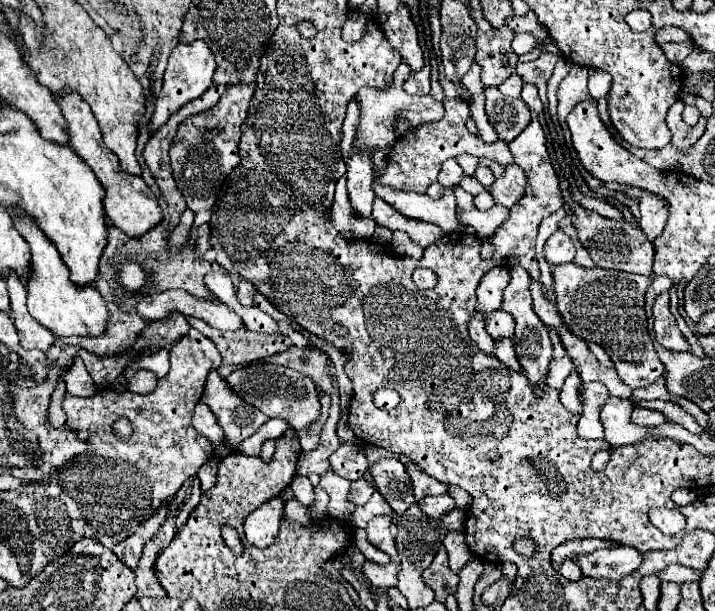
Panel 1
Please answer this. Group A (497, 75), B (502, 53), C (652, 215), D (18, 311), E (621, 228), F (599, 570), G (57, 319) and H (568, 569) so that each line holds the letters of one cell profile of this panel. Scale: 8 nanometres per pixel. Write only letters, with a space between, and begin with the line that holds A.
A B
C
D
E
F
G
H

